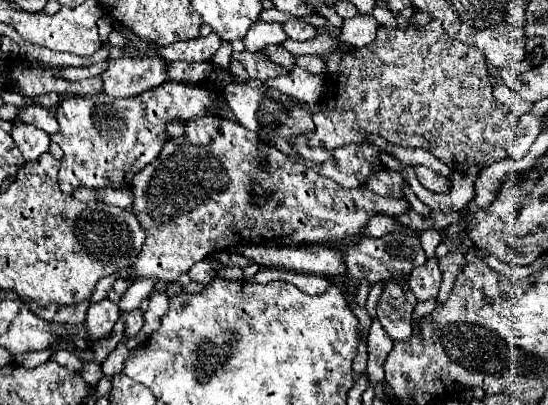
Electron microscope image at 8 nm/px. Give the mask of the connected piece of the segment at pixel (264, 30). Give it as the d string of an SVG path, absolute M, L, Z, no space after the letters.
M254 23L244 37L248 51L262 51L266 45L280 45L288 39L282 23Z

